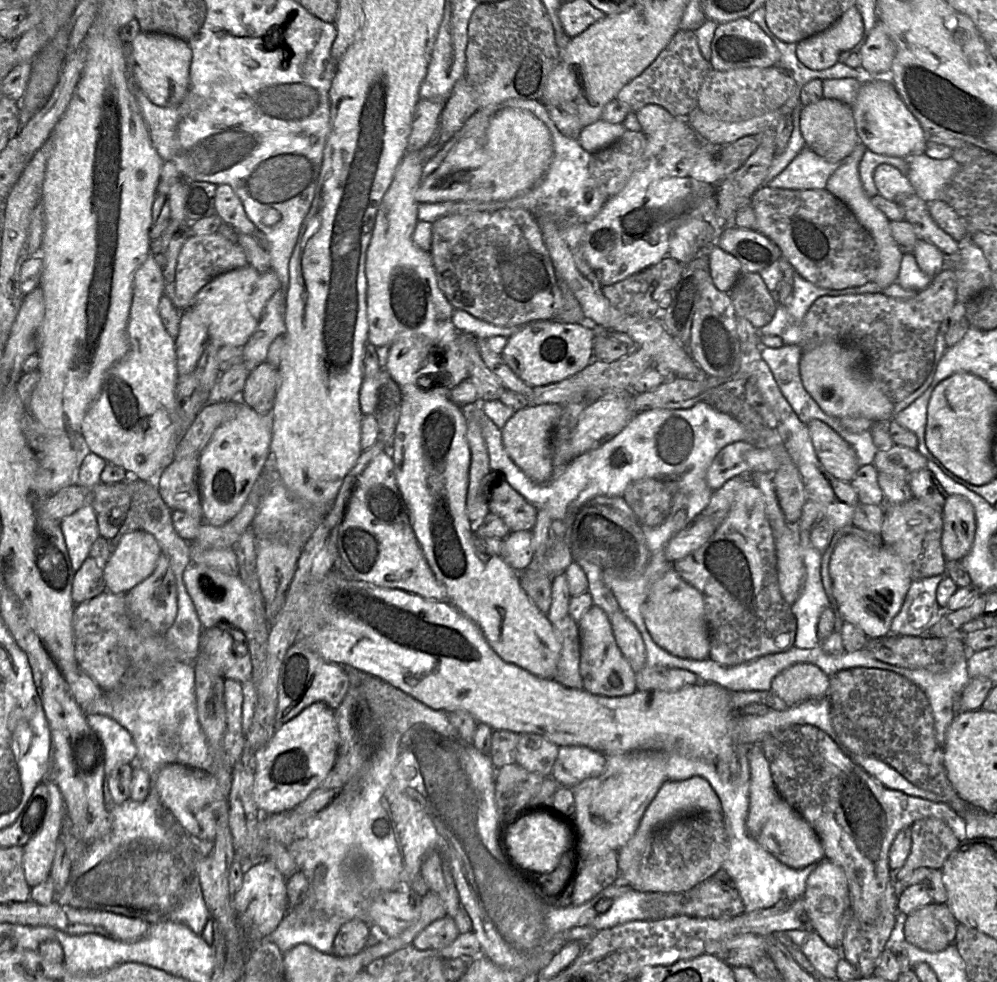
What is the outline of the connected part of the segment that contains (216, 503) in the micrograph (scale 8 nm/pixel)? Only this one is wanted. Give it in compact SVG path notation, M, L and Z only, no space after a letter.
M241 399L238 401L237 414L215 430L199 460L199 489L204 520L214 526L224 525L239 514L270 454L272 410L262 415Z

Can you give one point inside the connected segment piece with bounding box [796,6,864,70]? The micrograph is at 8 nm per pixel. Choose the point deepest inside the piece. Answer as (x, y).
(820, 51)

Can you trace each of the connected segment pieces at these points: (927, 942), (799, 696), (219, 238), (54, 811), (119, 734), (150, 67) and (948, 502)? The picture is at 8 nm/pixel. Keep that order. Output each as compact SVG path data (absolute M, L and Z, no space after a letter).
M932 902L907 916L905 940L929 952L940 952L954 944L958 922L947 903Z
M798 663L788 667L771 684L771 692L789 706L828 696L828 691L829 676L810 663Z
M219 233L191 236L184 243L176 266L174 306L185 311L193 306L198 292L212 279L226 272L249 265L243 248Z
M47 779L42 782L50 798L49 817L41 830L23 846L23 873L31 888L49 877L64 814L64 802L56 784Z
M86 714L86 718L104 747L105 776L109 777L115 768L137 758L131 734L116 720L103 714Z
M141 31L130 43L132 68L136 86L149 100L161 107L179 105L185 98L190 84L192 50L180 38Z
M961 495L946 497L943 508L942 551L946 561L960 561L971 549L976 531L975 513Z

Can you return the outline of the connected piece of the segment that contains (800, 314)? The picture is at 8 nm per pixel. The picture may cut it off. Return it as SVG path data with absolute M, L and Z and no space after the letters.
M800 275L794 277L793 287L789 300L786 303L779 303L773 319L759 329L759 334L778 336L786 345L799 345L803 342L803 318L818 298L880 291L879 286L874 282L840 290L825 289L805 280Z

